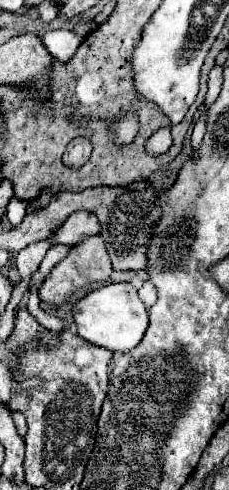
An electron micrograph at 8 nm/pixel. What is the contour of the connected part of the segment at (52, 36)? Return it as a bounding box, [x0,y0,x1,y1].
[42,31,84,63]

